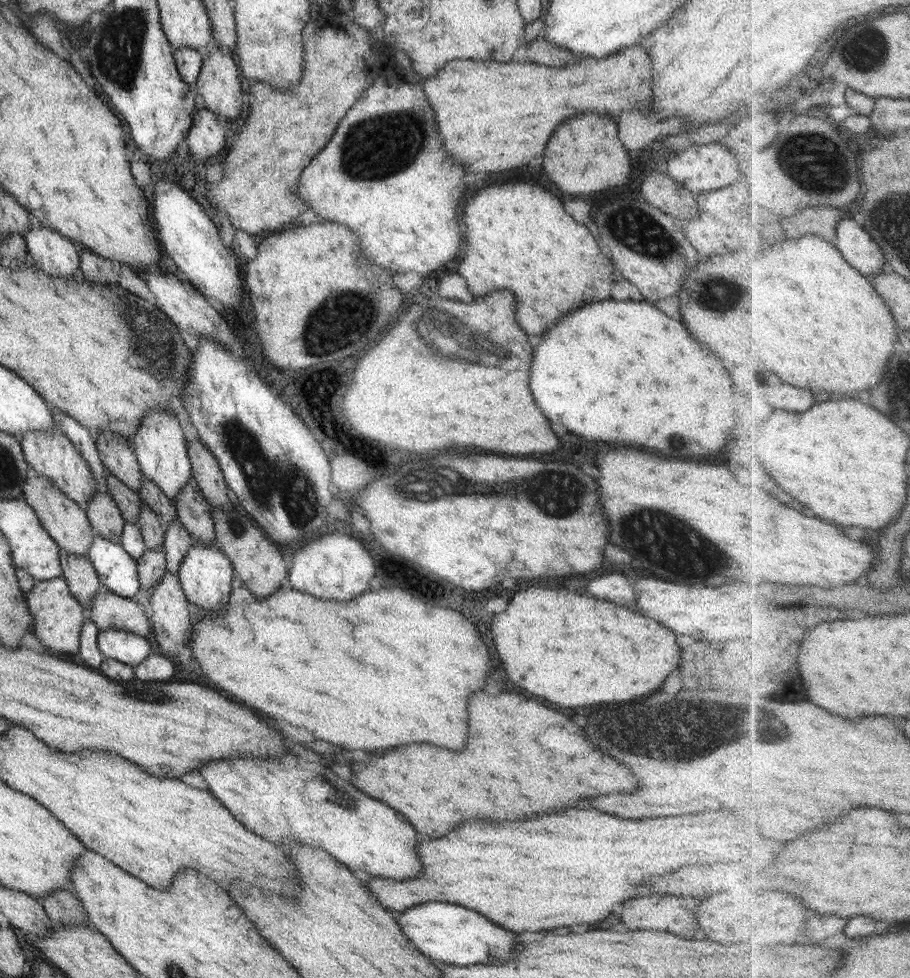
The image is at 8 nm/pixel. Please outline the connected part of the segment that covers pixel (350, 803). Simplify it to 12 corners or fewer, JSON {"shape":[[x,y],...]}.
{"shape":[[294,752],[198,768],[253,833],[418,876],[416,830]]}

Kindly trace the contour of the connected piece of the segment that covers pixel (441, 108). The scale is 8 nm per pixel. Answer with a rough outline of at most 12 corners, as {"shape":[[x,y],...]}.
{"shape":[[643,44],[564,68],[452,60],[422,90],[466,172],[650,98]]}

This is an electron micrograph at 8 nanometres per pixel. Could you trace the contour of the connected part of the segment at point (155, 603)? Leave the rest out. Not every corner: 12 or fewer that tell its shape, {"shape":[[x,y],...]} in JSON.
{"shape":[[167,570],[143,603],[156,642],[176,654],[192,635],[190,603]]}

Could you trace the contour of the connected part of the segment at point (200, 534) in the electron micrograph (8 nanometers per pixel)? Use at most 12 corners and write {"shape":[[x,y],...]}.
{"shape":[[194,479],[174,506],[193,543],[215,543],[210,503]]}

